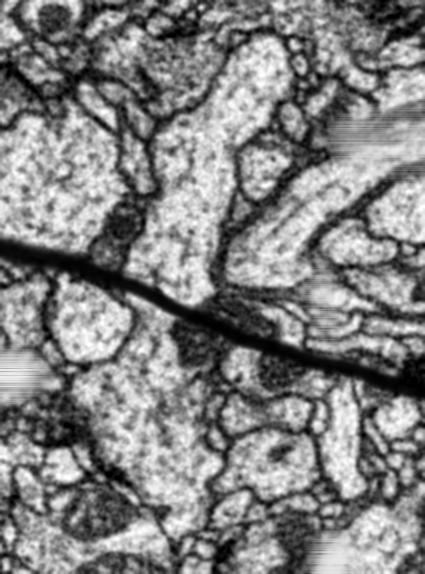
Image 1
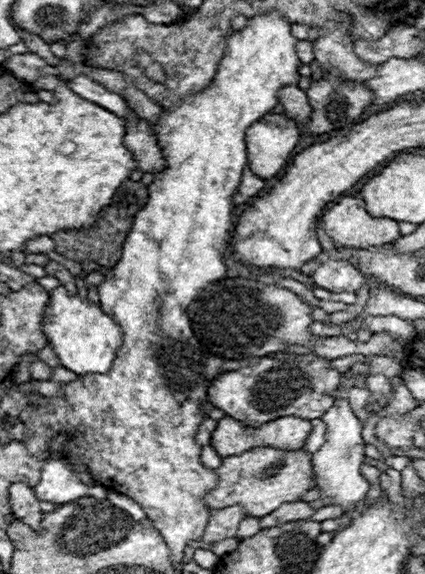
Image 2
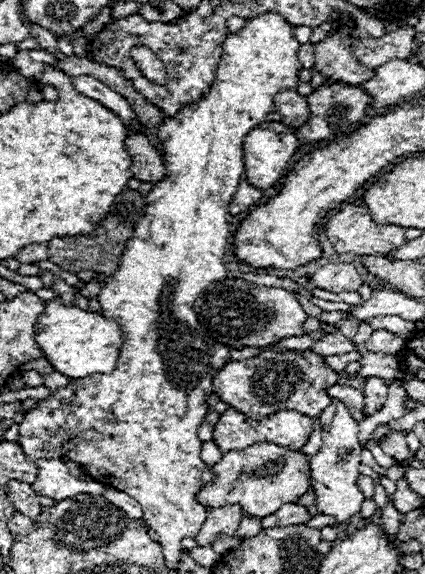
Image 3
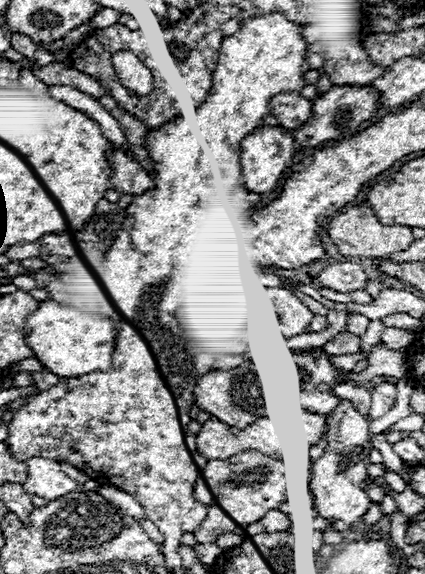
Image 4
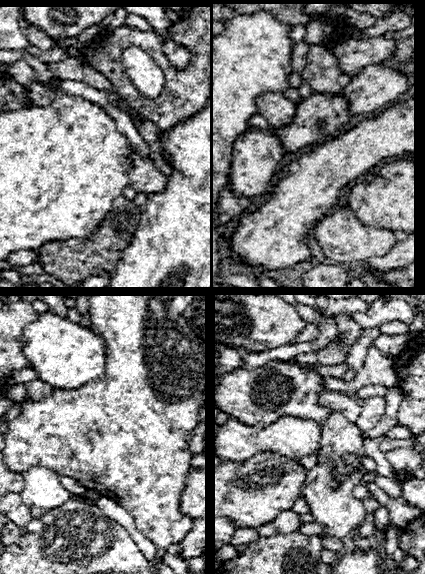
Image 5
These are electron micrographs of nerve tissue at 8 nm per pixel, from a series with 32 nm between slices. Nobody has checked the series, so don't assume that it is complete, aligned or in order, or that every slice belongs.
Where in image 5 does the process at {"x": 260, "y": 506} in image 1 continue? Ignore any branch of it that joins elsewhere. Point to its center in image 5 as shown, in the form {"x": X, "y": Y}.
{"x": 243, "y": 536}

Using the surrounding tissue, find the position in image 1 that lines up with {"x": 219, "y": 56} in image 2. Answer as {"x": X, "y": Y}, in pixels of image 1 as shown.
{"x": 213, "y": 72}

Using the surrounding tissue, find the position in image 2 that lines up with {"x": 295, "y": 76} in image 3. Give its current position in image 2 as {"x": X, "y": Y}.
{"x": 295, "y": 71}

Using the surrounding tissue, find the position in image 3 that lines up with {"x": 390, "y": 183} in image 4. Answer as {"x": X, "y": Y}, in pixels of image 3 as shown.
{"x": 382, "y": 183}

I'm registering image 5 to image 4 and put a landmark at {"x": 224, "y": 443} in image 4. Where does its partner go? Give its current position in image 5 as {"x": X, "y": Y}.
{"x": 242, "y": 443}

